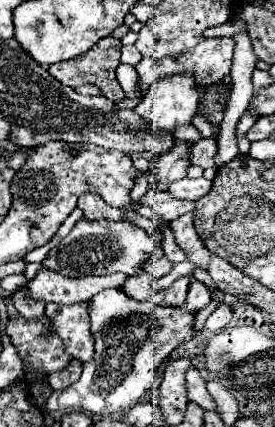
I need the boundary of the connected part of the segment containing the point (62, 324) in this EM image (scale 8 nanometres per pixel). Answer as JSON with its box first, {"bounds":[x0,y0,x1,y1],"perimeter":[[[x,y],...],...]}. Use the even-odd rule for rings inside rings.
{"bounds":[45,302,95,362],"perimeter":[[[79,302],[71,306],[63,304],[45,306],[45,314],[51,320],[51,330],[63,340],[67,354],[81,362],[89,362],[95,350],[87,308],[89,302]]]}

